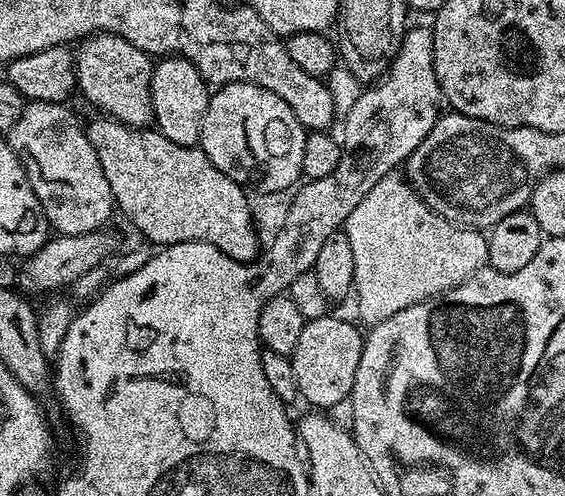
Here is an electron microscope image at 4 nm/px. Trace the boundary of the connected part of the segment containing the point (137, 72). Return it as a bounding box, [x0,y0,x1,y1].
[73,33,154,128]

